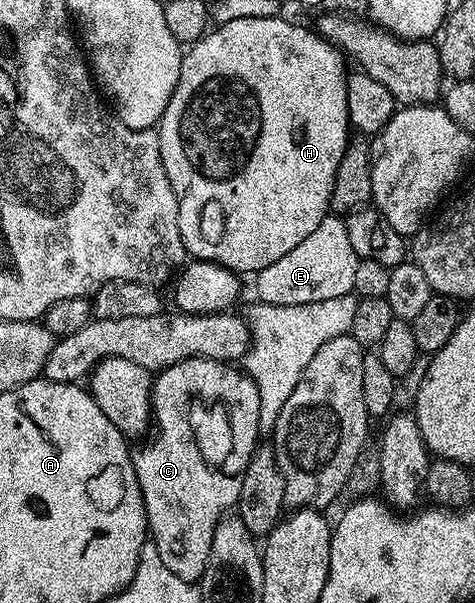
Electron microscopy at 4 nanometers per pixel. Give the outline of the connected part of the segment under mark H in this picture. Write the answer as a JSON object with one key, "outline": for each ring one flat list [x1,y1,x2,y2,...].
{"outline":[[284,16,222,22,209,29,200,41,187,47,174,96,170,96,170,104,166,104,166,112,159,120,158,133,162,164,166,168,170,188,174,188,174,196,178,200,178,228,184,241,184,249,193,259,216,262,237,276,252,276,256,271,266,268,266,264,274,264,274,260,282,260,286,252,298,248,298,244,302,244,302,240,306,240,306,236,310,236,310,232,314,232,314,228,318,228,318,224,329,217,328,205,334,188,334,176,350,146,350,123,346,104,349,71,344,70,344,62,346,63,345,55,327,38,320,37,315,29,308,27,307,30,304,26,287,22]]}

